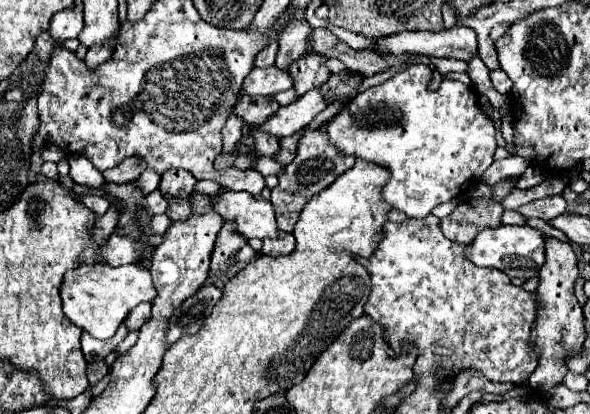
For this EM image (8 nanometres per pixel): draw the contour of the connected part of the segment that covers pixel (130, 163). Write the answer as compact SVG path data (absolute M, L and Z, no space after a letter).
M133 155L129 159L123 159L117 167L103 171L103 177L107 183L131 183L145 171L145 167L147 163L141 157Z

